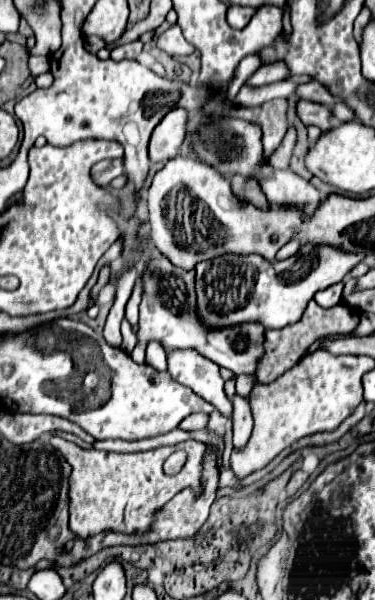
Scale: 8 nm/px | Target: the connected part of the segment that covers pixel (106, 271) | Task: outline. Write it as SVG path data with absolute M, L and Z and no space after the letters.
M105 264L105 266L101 268L101 272L99 272L99 280L97 280L97 284L95 284L93 290L91 290L91 298L93 298L93 300L97 300L99 292L109 284L109 274L111 274L111 266Z

